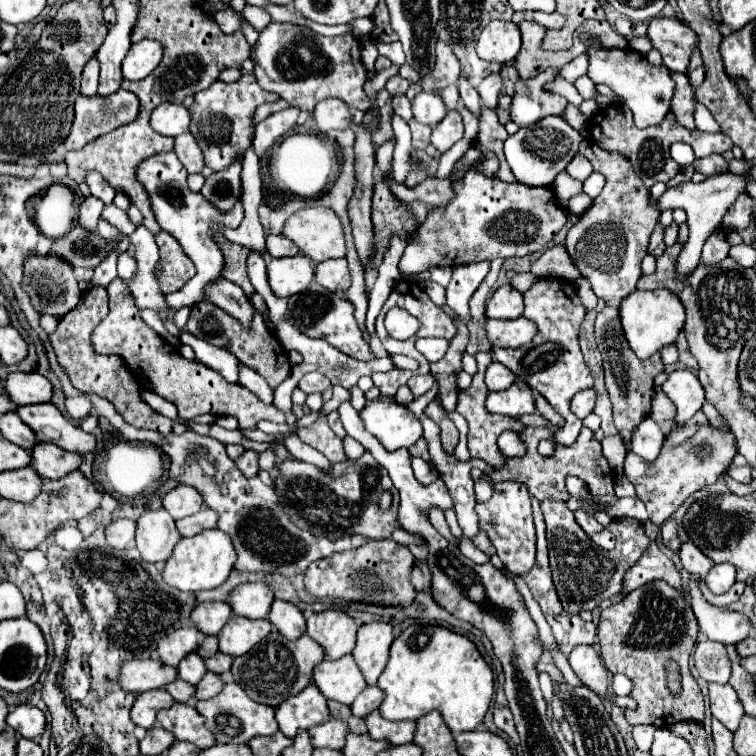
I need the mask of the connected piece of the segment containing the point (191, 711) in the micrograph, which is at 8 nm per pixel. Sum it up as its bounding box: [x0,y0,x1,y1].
[158,702,216,750]

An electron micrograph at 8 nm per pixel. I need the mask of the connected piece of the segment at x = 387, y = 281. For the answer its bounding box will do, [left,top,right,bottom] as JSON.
[366,238,406,334]

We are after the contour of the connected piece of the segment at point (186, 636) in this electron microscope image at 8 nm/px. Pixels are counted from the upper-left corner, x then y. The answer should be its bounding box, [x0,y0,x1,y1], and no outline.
[158,626,206,666]

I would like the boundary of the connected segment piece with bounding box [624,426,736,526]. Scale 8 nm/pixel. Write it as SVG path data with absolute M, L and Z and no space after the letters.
M672 426L670 436L664 440L662 452L656 462L642 462L640 456L628 450L624 461L624 475L634 484L638 498L646 504L650 520L662 526L680 504L706 484L714 484L718 476L730 466L736 454L736 440L712 426Z

